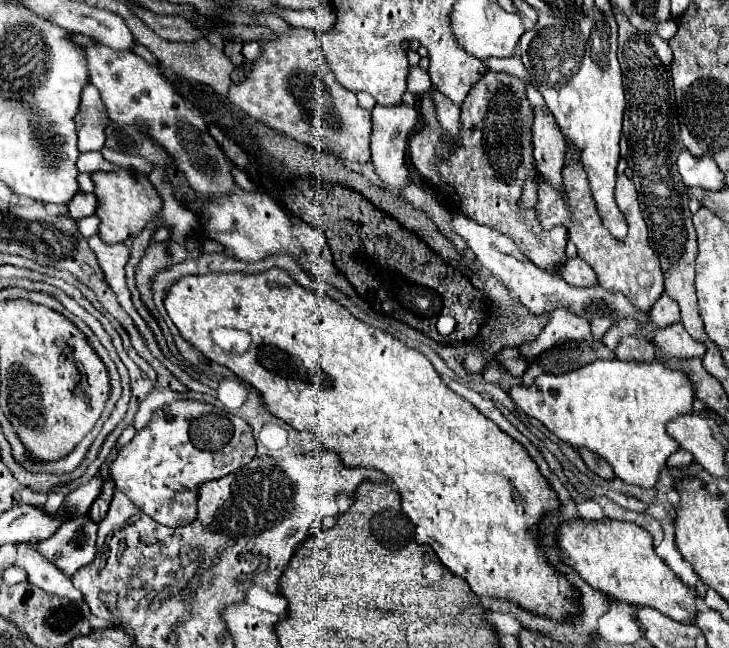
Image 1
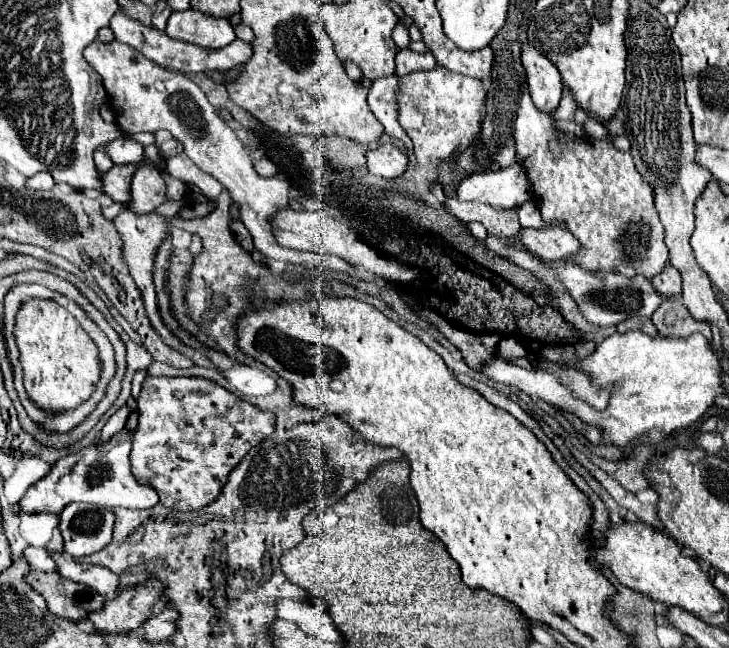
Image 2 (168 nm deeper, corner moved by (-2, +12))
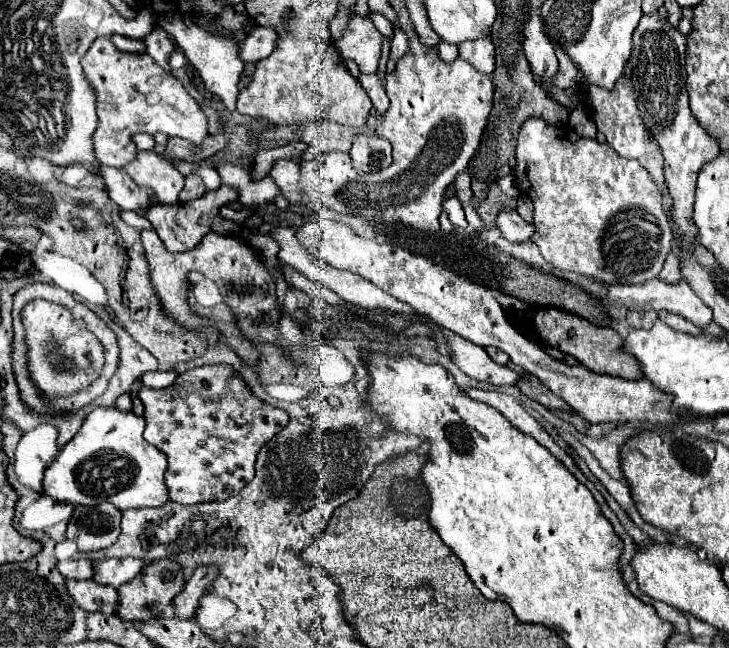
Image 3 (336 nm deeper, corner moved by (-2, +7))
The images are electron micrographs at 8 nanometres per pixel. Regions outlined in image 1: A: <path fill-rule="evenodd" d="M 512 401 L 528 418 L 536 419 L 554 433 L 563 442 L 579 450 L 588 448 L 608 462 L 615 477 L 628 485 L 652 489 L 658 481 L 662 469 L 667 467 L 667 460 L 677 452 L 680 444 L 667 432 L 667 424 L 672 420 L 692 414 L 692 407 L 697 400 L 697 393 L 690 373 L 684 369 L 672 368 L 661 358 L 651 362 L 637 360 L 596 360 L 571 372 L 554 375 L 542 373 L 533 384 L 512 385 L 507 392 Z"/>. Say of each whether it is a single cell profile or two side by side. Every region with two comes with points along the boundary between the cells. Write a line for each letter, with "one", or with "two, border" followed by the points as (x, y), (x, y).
A: one

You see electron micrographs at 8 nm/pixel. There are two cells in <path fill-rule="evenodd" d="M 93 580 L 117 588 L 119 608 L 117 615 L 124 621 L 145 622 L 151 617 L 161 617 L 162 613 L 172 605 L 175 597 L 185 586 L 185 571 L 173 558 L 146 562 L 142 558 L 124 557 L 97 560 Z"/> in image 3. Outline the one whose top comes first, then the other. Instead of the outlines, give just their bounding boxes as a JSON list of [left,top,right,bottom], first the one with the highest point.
[[92,557,147,588],[117,558,185,622]]

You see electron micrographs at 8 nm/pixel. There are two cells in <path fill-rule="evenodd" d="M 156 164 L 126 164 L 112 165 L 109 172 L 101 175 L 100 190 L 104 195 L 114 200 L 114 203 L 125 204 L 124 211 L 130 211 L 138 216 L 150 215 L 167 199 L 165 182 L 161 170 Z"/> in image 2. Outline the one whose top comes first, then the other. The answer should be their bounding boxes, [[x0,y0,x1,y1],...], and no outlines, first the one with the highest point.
[[124,162,167,216],[100,164,140,204]]

